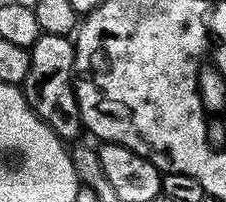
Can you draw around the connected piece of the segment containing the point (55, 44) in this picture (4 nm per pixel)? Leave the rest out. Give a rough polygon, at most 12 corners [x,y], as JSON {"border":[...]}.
{"border":[[40,33],[23,97],[64,143],[85,126],[75,43]]}

